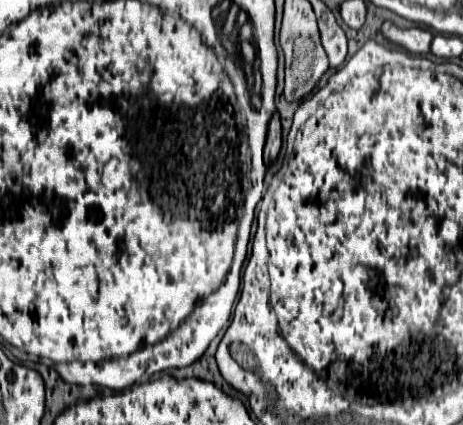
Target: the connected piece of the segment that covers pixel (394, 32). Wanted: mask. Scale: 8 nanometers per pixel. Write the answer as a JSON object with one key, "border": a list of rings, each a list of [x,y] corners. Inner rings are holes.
{"border":[[[386,21],[386,23],[382,25],[382,33],[384,33],[390,41],[394,41],[394,43],[398,43],[400,47],[408,49],[410,53],[418,53],[418,55],[430,53],[430,45],[432,45],[432,39],[434,39],[434,35],[432,35],[428,29],[412,27],[412,29],[406,31],[406,29],[394,27],[390,21]]]}

